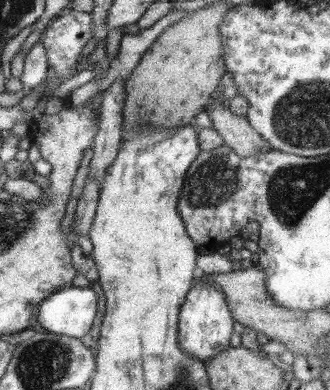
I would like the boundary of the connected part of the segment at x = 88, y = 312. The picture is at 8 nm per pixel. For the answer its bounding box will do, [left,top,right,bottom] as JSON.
[38,285,99,339]

